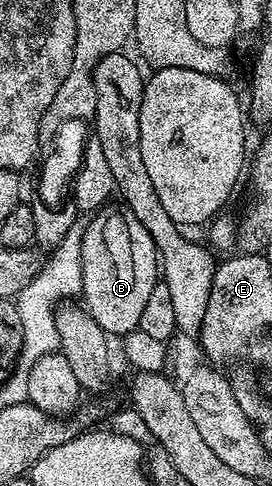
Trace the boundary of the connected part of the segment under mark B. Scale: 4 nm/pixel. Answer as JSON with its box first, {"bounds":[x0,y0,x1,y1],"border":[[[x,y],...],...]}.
{"bounds":[82,204,159,336],"border":[[[106,204],[89,218],[82,240],[84,309],[109,336],[124,336],[137,329],[139,316],[159,280],[159,255],[147,228],[124,204]]]}

